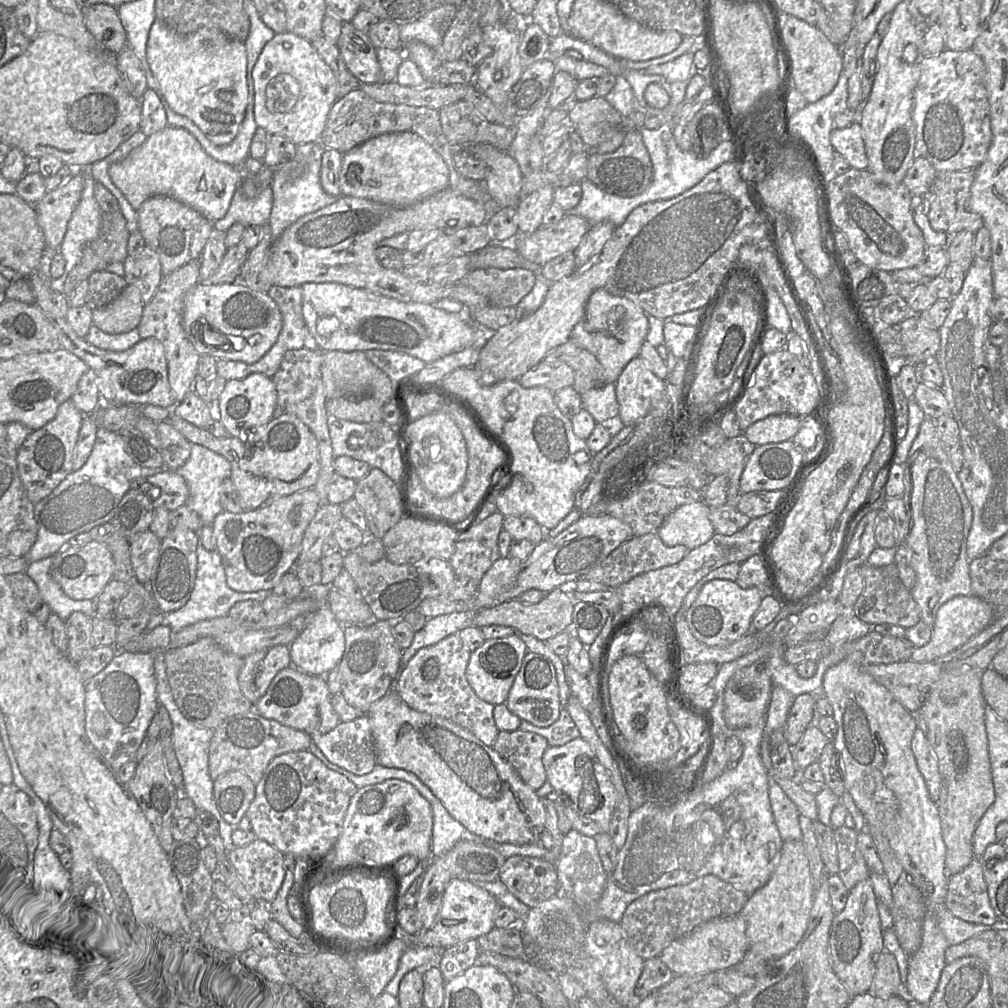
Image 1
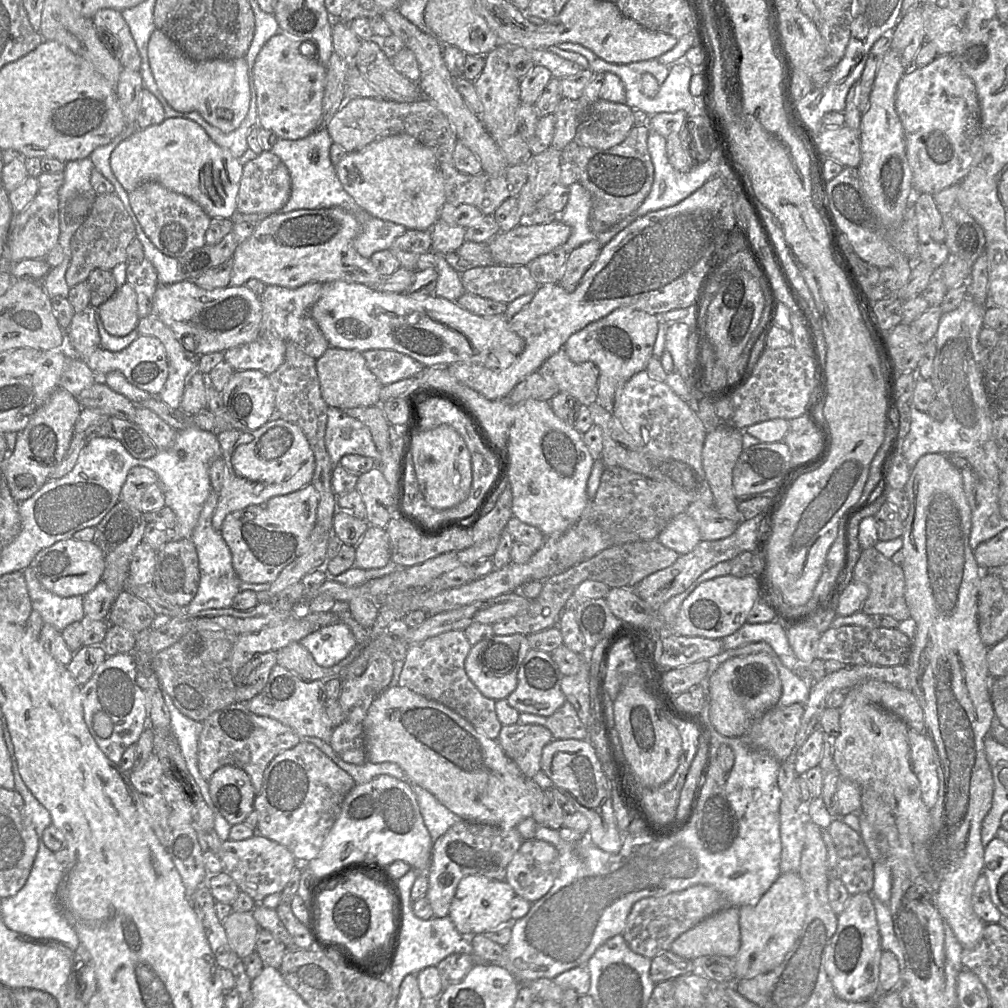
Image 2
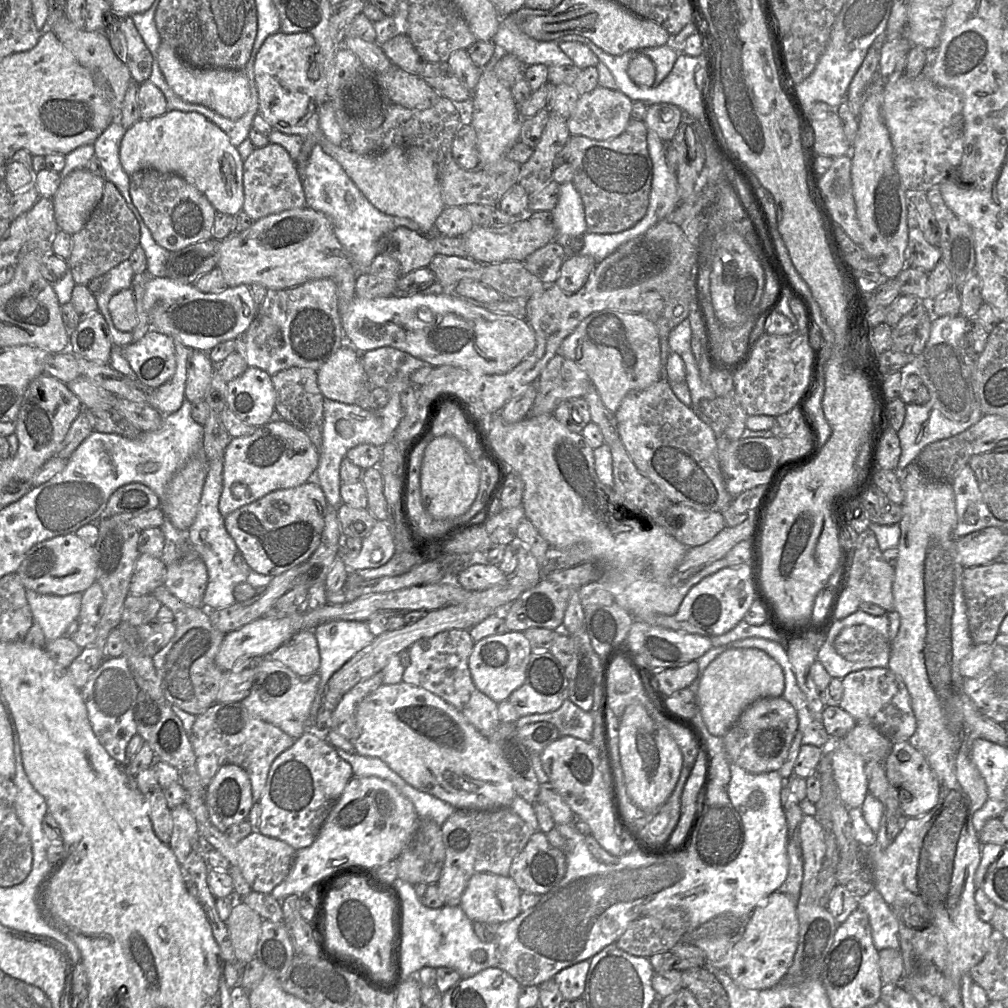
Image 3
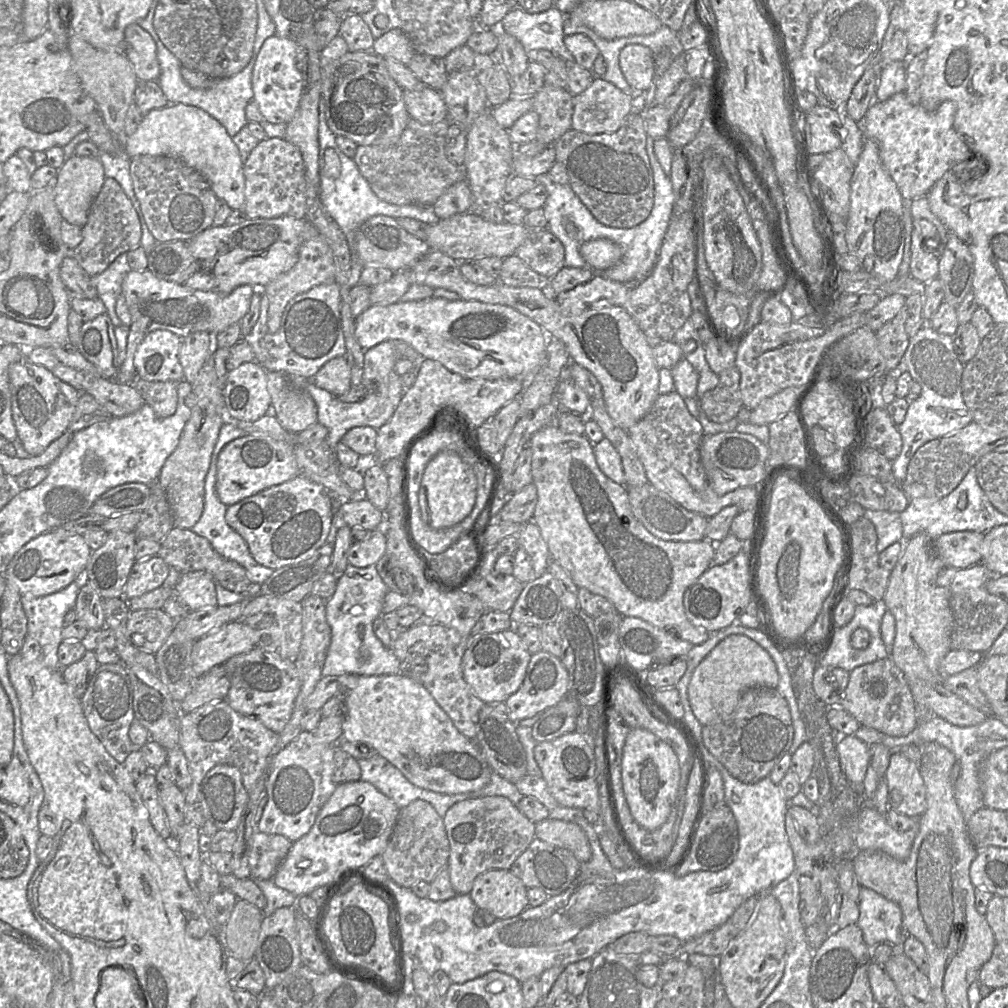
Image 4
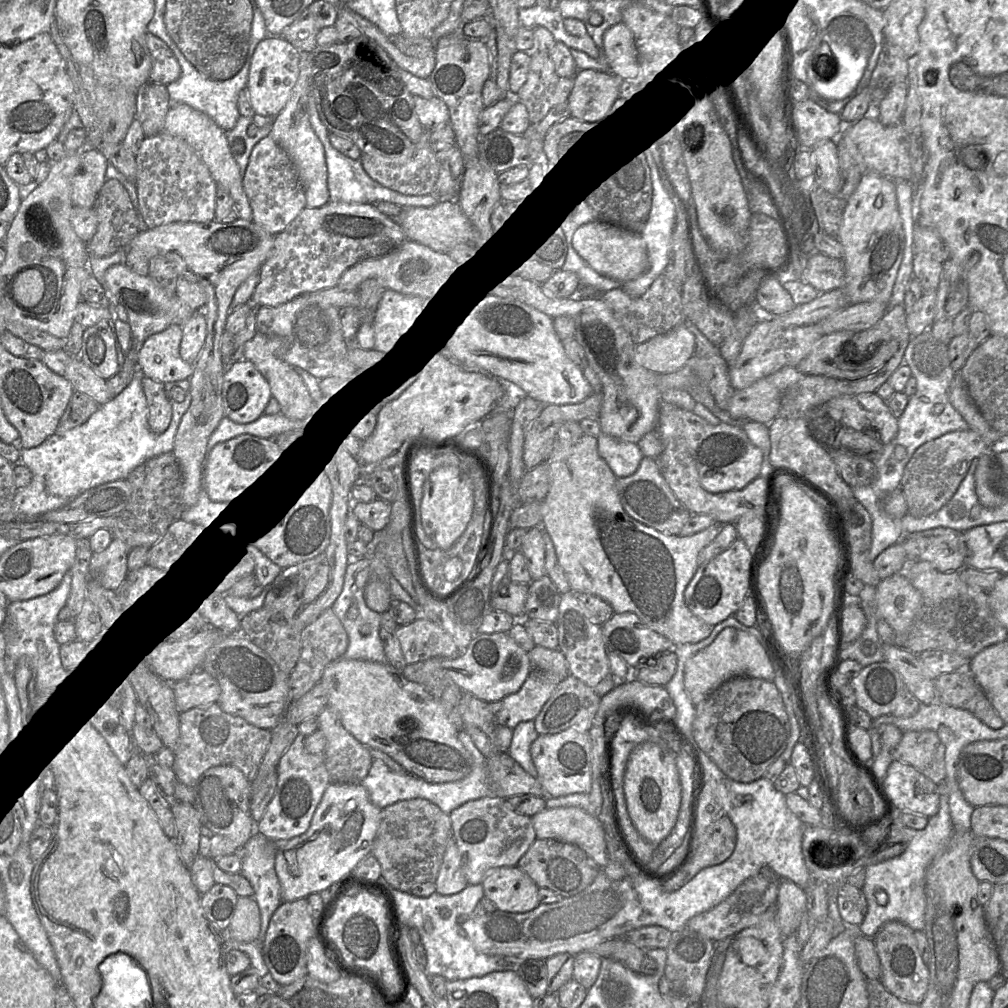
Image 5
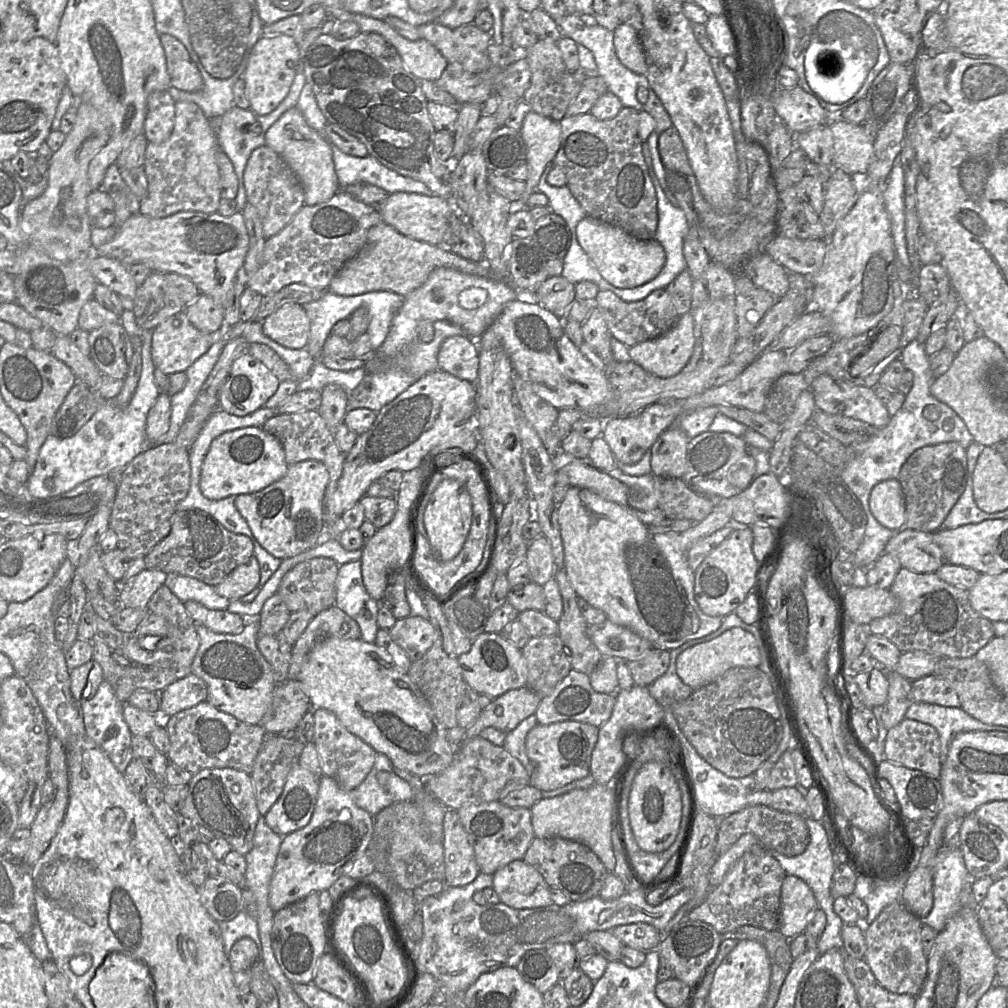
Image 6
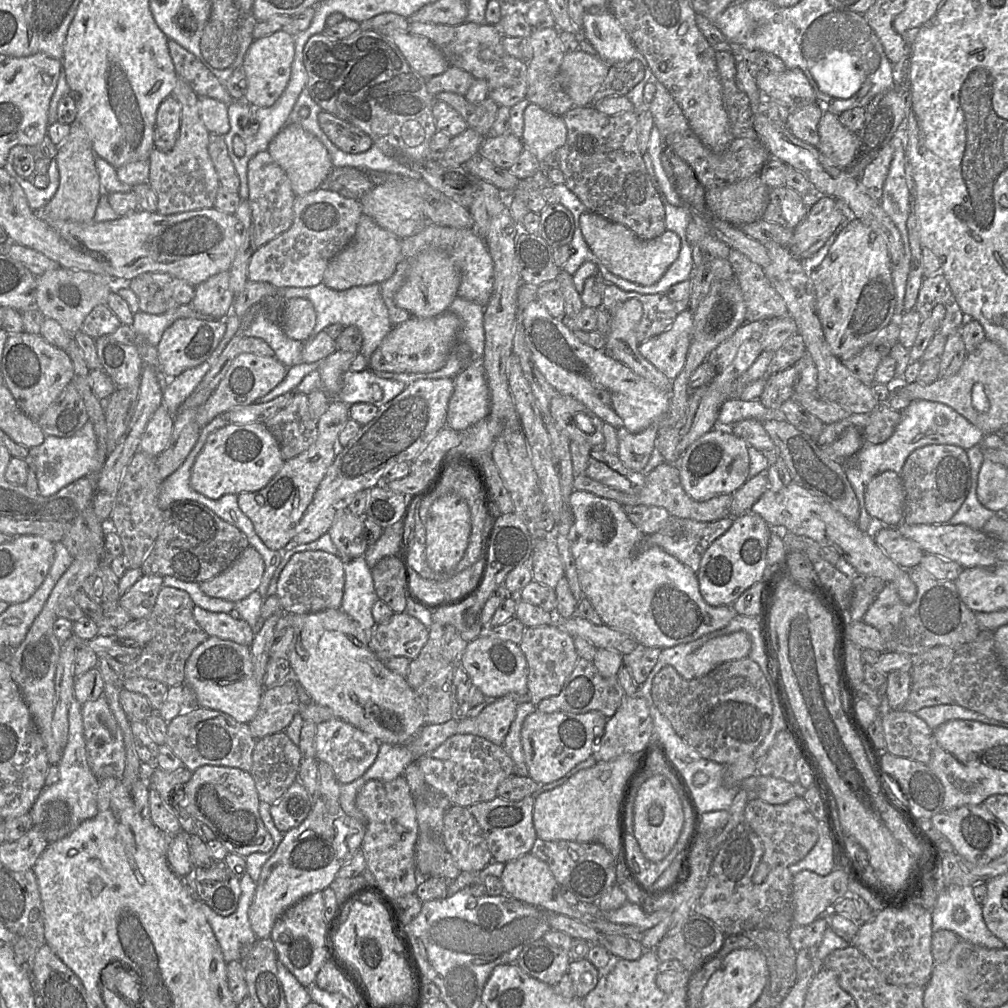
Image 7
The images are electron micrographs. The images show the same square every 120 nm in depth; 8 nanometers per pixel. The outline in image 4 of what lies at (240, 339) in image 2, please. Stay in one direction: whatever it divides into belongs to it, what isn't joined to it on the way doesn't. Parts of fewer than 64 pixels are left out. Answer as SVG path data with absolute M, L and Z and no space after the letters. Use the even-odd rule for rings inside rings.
M130 270L122 283L122 295L125 297L132 323L137 324L145 335L155 330L168 330L181 338L199 331L216 335L232 324L239 323L250 308L254 292L255 287L252 285L241 285L227 295L220 294L216 290L193 290L184 284L176 284L160 279L149 270Z

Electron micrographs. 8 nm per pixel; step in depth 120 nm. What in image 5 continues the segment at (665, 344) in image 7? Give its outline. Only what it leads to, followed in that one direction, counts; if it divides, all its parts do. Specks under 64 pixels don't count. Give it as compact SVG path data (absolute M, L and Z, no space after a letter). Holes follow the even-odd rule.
M684 322L635 346L635 359L656 373L672 373L682 368L694 354L696 339Z

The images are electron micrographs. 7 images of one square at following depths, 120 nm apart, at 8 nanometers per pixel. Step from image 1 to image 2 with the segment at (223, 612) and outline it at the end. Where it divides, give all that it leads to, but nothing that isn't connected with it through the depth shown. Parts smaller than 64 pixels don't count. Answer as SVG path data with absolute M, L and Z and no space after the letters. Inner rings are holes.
M212 491L205 501L193 530L191 539L196 547L199 560L200 581L196 595L185 607L188 616L194 616L200 611L209 609L223 609L232 606L233 598L241 591L252 590L256 593L268 591L270 584L253 584L242 581L232 565L231 551L222 537L221 532L212 526L212 518L218 503L219 494Z

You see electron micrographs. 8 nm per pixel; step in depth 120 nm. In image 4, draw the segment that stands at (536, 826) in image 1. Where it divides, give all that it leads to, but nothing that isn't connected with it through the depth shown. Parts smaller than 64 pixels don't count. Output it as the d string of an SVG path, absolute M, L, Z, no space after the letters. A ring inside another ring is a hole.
M402 674L339 676L342 700L342 738L370 745L378 755L393 764L413 785L443 794L478 792L490 781L492 769L476 742L458 731L448 714L419 682Z

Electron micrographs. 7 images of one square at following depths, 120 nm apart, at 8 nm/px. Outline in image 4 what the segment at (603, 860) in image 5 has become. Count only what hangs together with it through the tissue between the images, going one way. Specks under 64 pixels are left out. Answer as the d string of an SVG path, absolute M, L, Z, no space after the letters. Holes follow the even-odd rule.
M551 818L534 824L535 837L571 851L580 863L590 860L591 847L585 832L579 825Z

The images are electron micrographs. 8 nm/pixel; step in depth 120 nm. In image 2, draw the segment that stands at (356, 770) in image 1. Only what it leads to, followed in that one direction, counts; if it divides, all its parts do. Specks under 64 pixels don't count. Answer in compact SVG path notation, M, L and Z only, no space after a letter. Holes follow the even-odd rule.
M344 721L333 729L329 744L345 762L362 765L367 761L362 724Z

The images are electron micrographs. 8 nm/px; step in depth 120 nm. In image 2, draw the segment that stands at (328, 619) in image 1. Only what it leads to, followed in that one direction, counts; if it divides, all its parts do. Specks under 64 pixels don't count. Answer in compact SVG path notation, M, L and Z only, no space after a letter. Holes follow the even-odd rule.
M335 623L315 631L300 641L313 656L315 662L325 668L332 667L358 649L358 643L350 628Z

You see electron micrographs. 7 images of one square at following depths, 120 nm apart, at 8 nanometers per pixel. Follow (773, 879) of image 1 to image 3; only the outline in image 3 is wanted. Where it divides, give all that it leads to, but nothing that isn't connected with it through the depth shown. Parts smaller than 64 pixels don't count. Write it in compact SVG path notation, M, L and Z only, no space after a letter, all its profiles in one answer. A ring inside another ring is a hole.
M778 890L770 893L746 918L741 937L730 948L726 972L744 989L765 990L775 986L787 975L797 947L798 934L795 900Z

